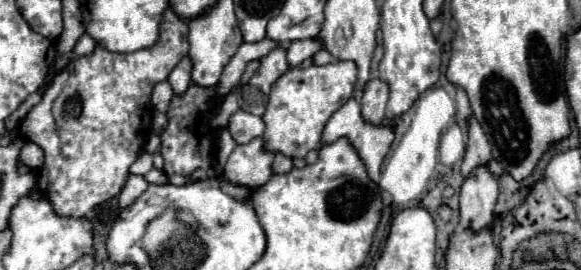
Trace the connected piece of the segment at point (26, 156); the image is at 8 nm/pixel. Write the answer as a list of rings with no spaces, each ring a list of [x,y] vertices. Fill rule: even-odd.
[[[26,142],[22,152],[20,152],[20,162],[30,166],[32,170],[38,170],[42,166],[42,162],[44,162],[42,148],[38,144],[34,144],[34,142]]]

